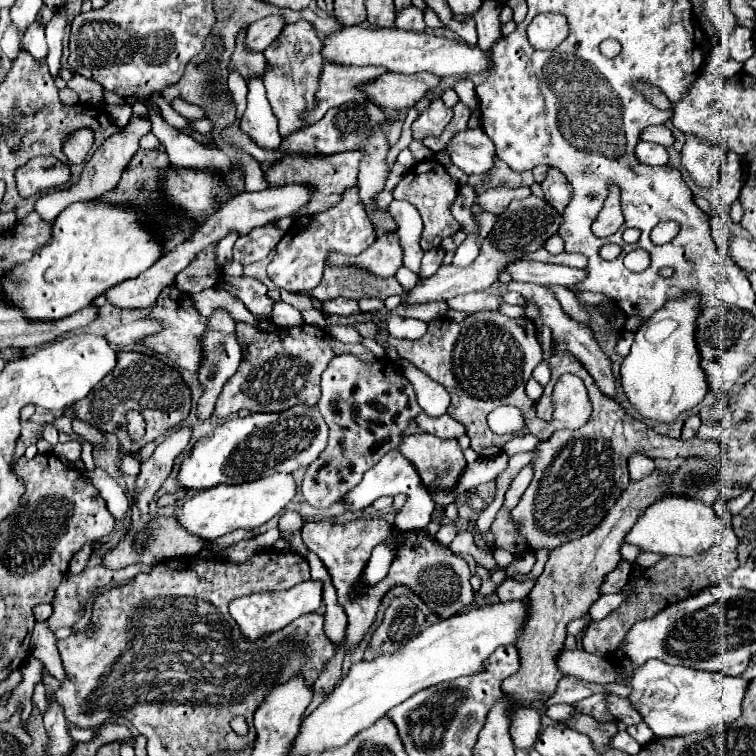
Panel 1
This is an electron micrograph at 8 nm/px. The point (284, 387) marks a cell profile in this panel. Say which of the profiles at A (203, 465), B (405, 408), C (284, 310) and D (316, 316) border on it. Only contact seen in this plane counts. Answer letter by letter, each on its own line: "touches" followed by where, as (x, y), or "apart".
A: touches (284, 409)
B: touches (329, 363)
C: touches (291, 327)
D: touches (314, 325)

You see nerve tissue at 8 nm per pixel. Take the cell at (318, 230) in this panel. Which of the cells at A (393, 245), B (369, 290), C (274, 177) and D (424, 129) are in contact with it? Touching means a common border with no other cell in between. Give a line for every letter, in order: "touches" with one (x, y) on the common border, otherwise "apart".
A: touches (346, 254)
B: touches (317, 284)
C: touches (330, 207)
D: apart

